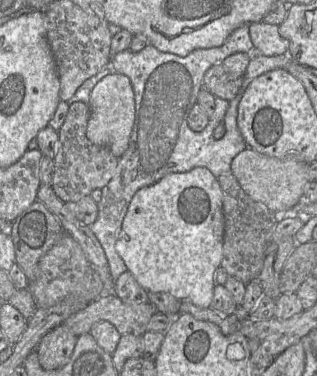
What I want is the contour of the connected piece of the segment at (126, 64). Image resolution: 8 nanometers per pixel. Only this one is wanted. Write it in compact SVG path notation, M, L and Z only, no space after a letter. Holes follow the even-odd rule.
M248 25L235 29L223 45L196 49L185 57L161 52L151 44L136 53L127 49L112 56L111 69L130 79L135 99L135 121L128 148L117 159L115 174L101 189L101 199L97 202L97 219L88 227L104 251L114 282L127 270L115 249L115 243L134 194L143 187L153 185L169 173L183 173L195 167L207 168L216 178L223 173L231 172L233 158L248 147L237 125L238 105L242 96L256 77L275 69L286 69L290 63L291 57L288 54L269 57L255 53ZM239 52L253 55L237 95L230 101L216 97L215 111L207 126L200 132L191 130L187 118L197 102L198 93L203 88L206 71L213 65L222 63L228 56ZM222 120L226 133L220 140L215 140L213 131Z

